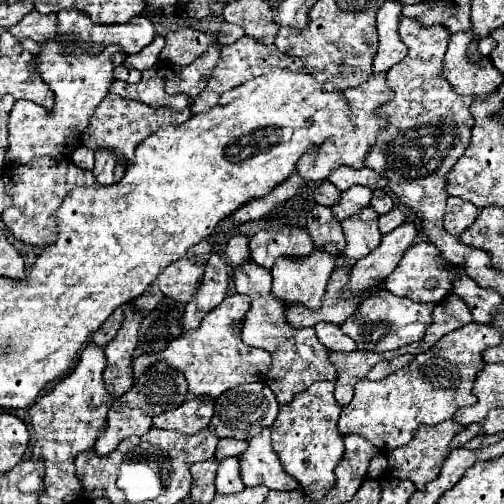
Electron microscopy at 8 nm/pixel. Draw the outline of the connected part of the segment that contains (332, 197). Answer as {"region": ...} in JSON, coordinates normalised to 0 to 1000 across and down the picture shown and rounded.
{"region":[[[653,357],[637,361],[633,373],[621,385],[625,401],[637,405],[637,409],[661,409],[665,401],[673,401],[673,389],[677,389],[677,377],[669,377]]]}

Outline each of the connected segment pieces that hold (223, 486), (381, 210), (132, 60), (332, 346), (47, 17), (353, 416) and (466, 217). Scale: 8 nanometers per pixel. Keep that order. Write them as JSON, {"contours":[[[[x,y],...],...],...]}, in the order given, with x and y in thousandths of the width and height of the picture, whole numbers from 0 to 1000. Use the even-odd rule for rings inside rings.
{"contours":[[[[446,909],[431,933],[427,972],[438,980],[470,980],[482,968],[486,964],[474,944],[474,909]]],[[[744,377],[740,381],[740,393],[736,393],[736,409],[744,413],[748,425],[768,425],[772,417],[780,417],[784,401],[780,401],[780,389],[764,377]]],[[[308,71],[304,83],[296,91],[288,91],[288,99],[264,107],[264,111],[252,111],[248,119],[248,131],[252,135],[268,135],[268,139],[292,139],[300,131],[308,131],[315,123],[315,103],[323,99],[323,71]]],[[[633,639],[625,647],[625,659],[629,659],[629,671],[637,675],[637,683],[649,694],[661,694],[661,698],[700,698],[700,694],[708,694],[708,683],[688,663],[681,663],[669,643]]],[[[62,20],[38,48],[30,48],[22,56],[22,63],[42,83],[50,75],[62,75],[77,87],[105,79],[113,67],[113,32],[109,28],[77,28],[73,20]]],[[[927,643],[911,655],[899,655],[891,663],[883,663],[859,690],[851,690],[839,702],[827,702],[812,726],[772,742],[768,750],[752,754],[752,758],[736,758],[728,750],[720,750],[716,758],[708,758],[704,766],[704,786],[696,794],[692,806],[685,806],[677,813],[673,825],[673,857],[685,861],[712,861],[720,869],[732,869],[760,901],[772,901],[780,889],[808,881],[819,869],[819,857],[835,845],[835,841],[871,841],[879,833],[891,833],[907,810],[915,806],[935,806],[946,798],[946,790],[938,786],[938,758],[946,750],[946,738],[962,726],[954,702],[958,694],[986,687],[994,679],[994,655],[982,647],[966,647],[966,643]]],[[[891,393],[883,413],[883,456],[899,468],[911,468],[915,456],[927,456],[946,433],[946,413],[935,401],[915,393]]]]}

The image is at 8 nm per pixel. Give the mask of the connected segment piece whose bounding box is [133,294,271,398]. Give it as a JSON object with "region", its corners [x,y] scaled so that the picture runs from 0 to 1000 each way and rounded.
{"region":[[[462,583],[450,587],[427,615],[419,615],[399,647],[391,655],[363,659],[351,675],[343,675],[323,698],[312,702],[288,702],[264,714],[264,746],[276,750],[304,718],[327,714],[343,730],[359,734],[375,758],[375,778],[387,786],[415,782],[431,790],[446,774],[458,774],[462,766],[486,762],[486,758],[510,758],[526,754],[526,738],[538,724],[538,704],[526,694],[510,694],[502,687],[490,687],[478,679],[474,663],[462,655],[466,635],[486,635],[486,623],[494,615],[494,587],[486,583]]]}

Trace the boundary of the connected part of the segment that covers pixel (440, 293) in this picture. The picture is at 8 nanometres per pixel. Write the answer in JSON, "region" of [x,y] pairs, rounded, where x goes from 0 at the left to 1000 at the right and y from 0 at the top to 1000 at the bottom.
{"region":[[[851,480],[819,484],[812,496],[804,496],[792,528],[764,556],[764,571],[776,583],[784,583],[784,587],[815,591],[815,595],[827,595],[827,599],[859,599],[859,603],[871,603],[895,579],[899,552],[923,540],[919,532],[907,532],[907,528],[899,528],[899,536],[883,536],[875,528],[875,520],[883,520],[883,516],[879,516],[879,508],[871,504],[871,496],[859,484],[851,484]]]}

